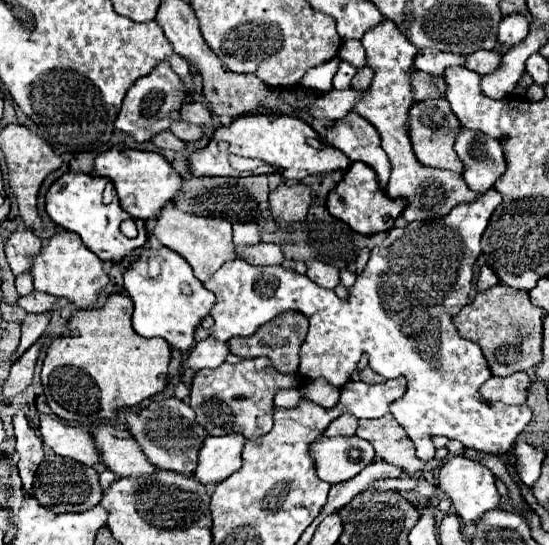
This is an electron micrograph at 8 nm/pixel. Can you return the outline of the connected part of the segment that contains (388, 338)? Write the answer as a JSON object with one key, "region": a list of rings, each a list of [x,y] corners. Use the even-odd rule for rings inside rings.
{"region":[[[491,188],[491,190],[487,190],[479,200],[475,200],[475,204],[459,204],[459,206],[455,206],[455,208],[449,212],[449,216],[445,216],[445,218],[441,218],[441,220],[437,220],[437,222],[413,222],[413,224],[407,224],[407,226],[403,228],[403,234],[393,234],[393,232],[389,232],[387,238],[385,238],[385,242],[383,242],[381,246],[375,246],[375,248],[371,250],[371,256],[369,256],[369,262],[367,262],[365,270],[357,274],[355,284],[349,288],[349,298],[347,298],[347,300],[339,298],[333,290],[325,290],[325,288],[317,286],[317,284],[315,284],[313,280],[309,280],[305,274],[297,274],[297,272],[291,270],[291,268],[285,268],[285,266],[253,266],[253,264],[247,264],[245,260],[229,260],[227,264],[223,264],[223,266],[215,272],[215,276],[211,276],[211,280],[207,280],[207,284],[203,284],[203,286],[205,286],[207,290],[211,290],[211,292],[215,294],[215,298],[217,298],[215,306],[211,308],[211,316],[213,316],[215,324],[209,328],[209,334],[211,334],[215,340],[227,342],[231,336],[249,336],[249,334],[253,334],[259,324],[269,322],[269,318],[275,318],[277,314],[281,314],[281,312],[285,312],[285,310],[299,310],[299,312],[303,312],[303,314],[307,316],[307,320],[309,320],[309,332],[307,332],[307,336],[305,336],[305,342],[303,342],[301,354],[299,354],[299,356],[301,356],[299,376],[301,376],[303,380],[325,378],[331,386],[341,388],[341,386],[345,386],[345,382],[351,378],[353,370],[357,368],[357,362],[359,362],[361,354],[369,354],[369,366],[371,366],[377,374],[381,374],[381,376],[385,376],[385,378],[397,378],[397,376],[405,376],[405,378],[407,378],[407,392],[405,392],[399,400],[395,400],[390,405],[390,412],[395,416],[395,420],[405,428],[407,436],[413,440],[413,444],[415,444],[415,448],[417,448],[417,456],[419,456],[421,460],[429,462],[429,460],[435,456],[435,446],[433,446],[431,440],[429,440],[431,436],[447,436],[449,440],[459,440],[465,448],[475,448],[475,450],[481,450],[481,452],[491,452],[491,454],[505,456],[507,452],[511,452],[511,448],[513,448],[517,436],[523,432],[523,428],[525,428],[525,426],[529,424],[529,420],[531,420],[529,406],[526,404],[513,406],[501,404],[501,402],[495,402],[495,404],[485,404],[485,402],[481,402],[481,396],[477,394],[477,392],[479,392],[479,386],[481,386],[487,378],[491,378],[487,360],[485,360],[481,348],[479,348],[475,342],[463,340],[463,338],[459,336],[455,324],[453,324],[453,316],[455,316],[455,314],[467,304],[467,300],[469,300],[471,278],[473,278],[473,276],[471,276],[471,272],[473,272],[471,268],[473,268],[473,264],[475,264],[475,260],[477,260],[477,256],[479,256],[479,252],[481,252],[479,240],[481,240],[481,234],[483,234],[483,230],[485,230],[485,226],[487,226],[491,214],[493,214],[493,210],[495,210],[499,204],[501,204],[501,194],[499,194],[495,188]]]}

